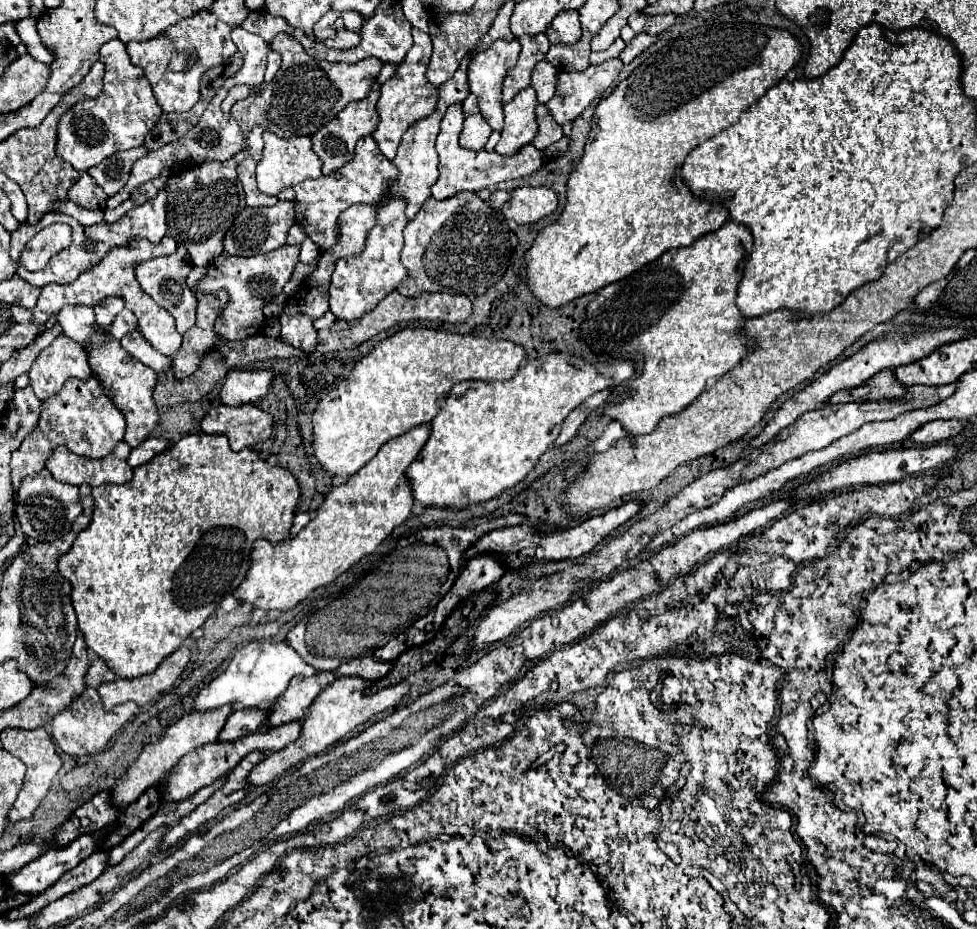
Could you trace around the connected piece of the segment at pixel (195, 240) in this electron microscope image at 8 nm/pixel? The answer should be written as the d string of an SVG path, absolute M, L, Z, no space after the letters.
M241 150L231 160L225 162L203 162L181 176L173 176L167 182L169 188L169 234L183 244L195 266L207 268L217 256L223 254L223 236L237 218L237 214L247 206L245 192L237 178L237 164L249 156L249 150Z

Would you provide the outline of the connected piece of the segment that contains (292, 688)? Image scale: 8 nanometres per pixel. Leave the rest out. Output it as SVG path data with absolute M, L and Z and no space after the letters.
M337 670L331 672L317 672L311 678L295 676L289 684L289 688L277 698L275 706L271 708L271 718L267 726L279 726L285 722L301 720L309 708L309 704L325 690L329 684L333 684L337 678L341 678Z

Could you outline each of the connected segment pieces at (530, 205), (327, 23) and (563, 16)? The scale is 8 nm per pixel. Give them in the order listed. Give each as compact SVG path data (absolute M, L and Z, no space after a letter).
M515 188L511 190L511 200L503 204L501 212L513 218L517 224L531 224L543 216L549 216L557 208L555 192L547 188Z
M329 12L323 16L323 20L319 20L314 26L314 34L319 40L326 40L335 35L333 24L337 20L337 12Z
M577 10L561 12L547 30L547 38L551 44L575 44L581 38L581 24Z

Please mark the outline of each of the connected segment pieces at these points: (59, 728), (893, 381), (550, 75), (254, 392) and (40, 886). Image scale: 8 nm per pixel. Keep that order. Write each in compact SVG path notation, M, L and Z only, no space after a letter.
M85 688L81 692L81 696L75 696L71 706L65 708L63 712L59 712L53 722L51 722L51 736L57 742L57 746L69 754L69 756L87 756L87 754L95 754L105 750L107 742L111 740L111 736L123 728L123 724L127 724L133 716L137 714L137 706L133 702L115 706L113 710L103 710L99 694L95 688Z
M885 368L877 372L877 376L869 378L867 384L871 386L871 392L865 396L865 400L883 400L883 398L901 398L905 396L905 386L897 380L895 372L891 368Z
M541 60L533 68L533 72L531 72L531 86L537 92L537 102L539 104L547 104L553 98L555 74L557 74L557 68L553 64L549 64L547 60Z
M229 370L219 396L221 402L227 406L239 406L239 404L253 404L261 400L269 390L269 382L273 380L271 370Z
M93 832L93 836L79 836L69 844L69 848L49 848L37 860L31 860L21 868L21 872L13 872L7 878L7 884L15 892L23 894L39 894L49 884L53 884L61 874L75 868L81 860L91 856L97 850L97 840L103 838L105 832Z

